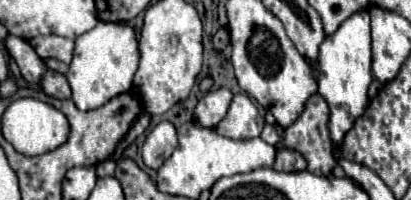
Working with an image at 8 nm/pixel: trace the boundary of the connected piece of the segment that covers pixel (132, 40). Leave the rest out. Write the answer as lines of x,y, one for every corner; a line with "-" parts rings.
99,22
93,30
75,40
73,60
69,64
67,80
71,86
71,100
79,110
93,110
109,102
113,96
129,92
137,72
139,52
137,34
129,22

